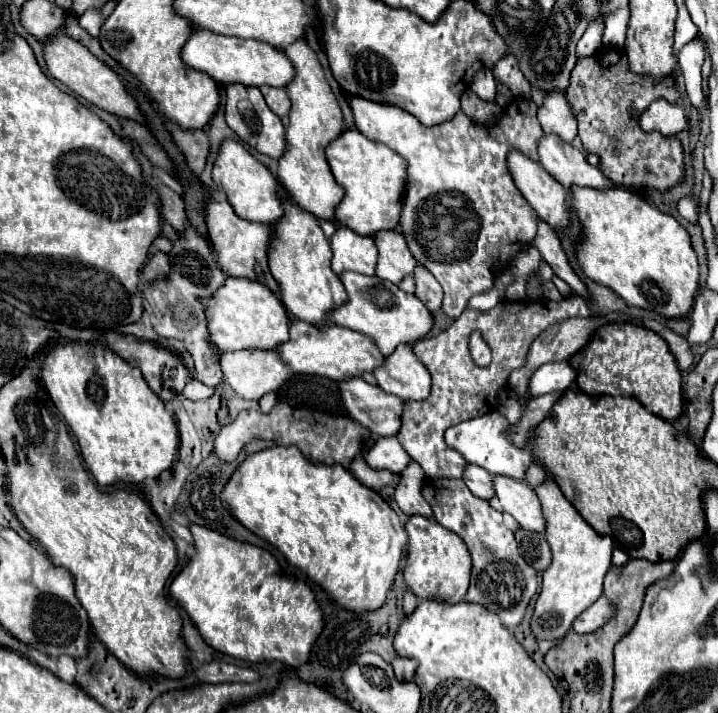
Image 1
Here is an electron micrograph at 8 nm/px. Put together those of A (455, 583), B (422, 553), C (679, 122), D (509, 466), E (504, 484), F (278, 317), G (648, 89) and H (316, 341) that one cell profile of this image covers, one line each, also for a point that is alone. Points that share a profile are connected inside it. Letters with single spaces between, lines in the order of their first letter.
A B
C
D
E
F
G
H

